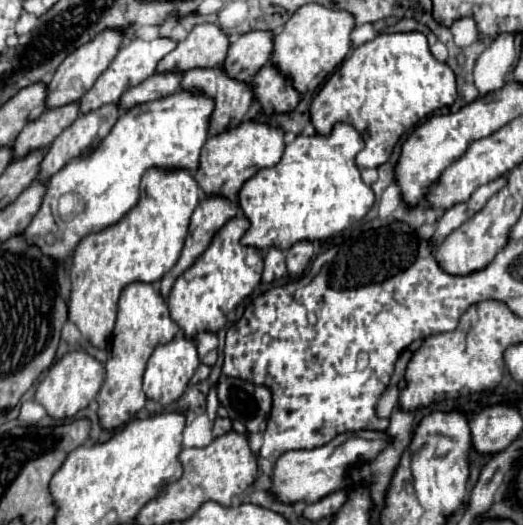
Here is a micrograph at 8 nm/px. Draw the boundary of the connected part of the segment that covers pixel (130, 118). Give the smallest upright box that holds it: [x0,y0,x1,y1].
[23,91,211,265]

